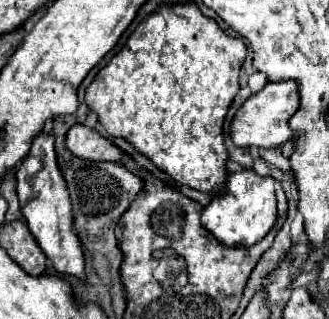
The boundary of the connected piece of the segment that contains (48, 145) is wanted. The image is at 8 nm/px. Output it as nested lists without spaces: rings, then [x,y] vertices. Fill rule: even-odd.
[[[40,131],[38,137],[32,139],[30,151],[26,159],[16,169],[16,189],[22,205],[22,215],[36,237],[36,243],[44,251],[44,255],[52,261],[52,267],[58,273],[78,277],[82,283],[86,281],[84,273],[84,255],[78,235],[74,233],[74,217],[70,207],[70,193],[66,191],[66,179],[62,179],[62,171],[58,171],[58,157],[54,151],[54,135]]]

